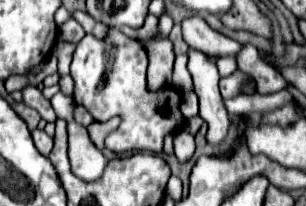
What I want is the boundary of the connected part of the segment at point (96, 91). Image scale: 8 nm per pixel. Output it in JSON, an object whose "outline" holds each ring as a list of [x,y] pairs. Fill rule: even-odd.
{"outline":[[[108,28],[106,38],[102,38],[102,40],[88,34],[76,46],[76,52],[74,52],[74,58],[70,64],[70,76],[74,78],[74,100],[78,104],[82,104],[90,114],[96,114],[96,120],[98,118],[108,120],[112,116],[122,118],[122,124],[108,136],[108,140],[104,140],[104,148],[108,148],[116,154],[126,152],[126,150],[146,150],[146,152],[160,154],[164,138],[168,134],[178,132],[184,124],[184,116],[180,112],[182,94],[172,86],[160,88],[158,92],[150,92],[148,84],[146,84],[146,68],[148,68],[148,56],[146,56],[142,42],[124,36],[118,28]]]}

